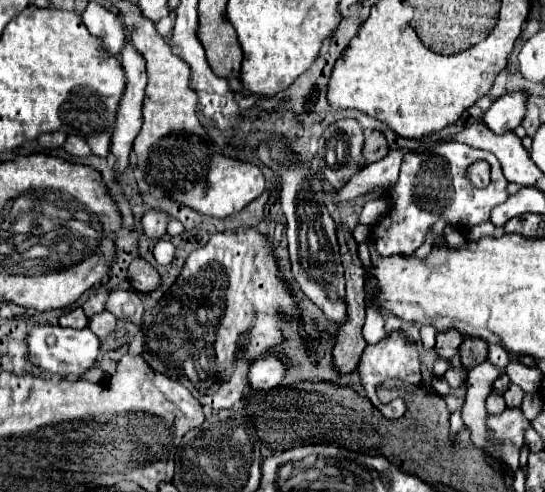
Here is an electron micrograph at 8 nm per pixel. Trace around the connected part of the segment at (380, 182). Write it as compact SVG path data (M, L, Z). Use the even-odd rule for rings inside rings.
M405 147L389 149L389 153L383 159L363 167L339 191L339 201L347 201L347 199L353 199L353 197L359 197L359 195L367 195L369 191L385 191L385 187L389 187L397 181L401 159L403 159L405 153L411 153L411 151L413 149L405 149Z

